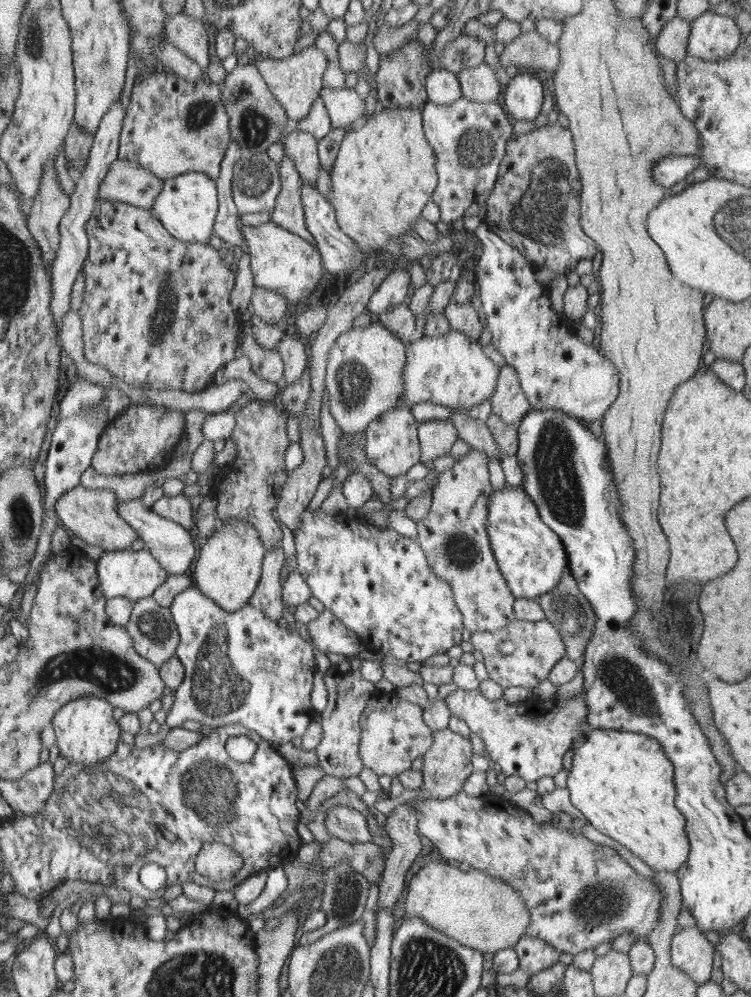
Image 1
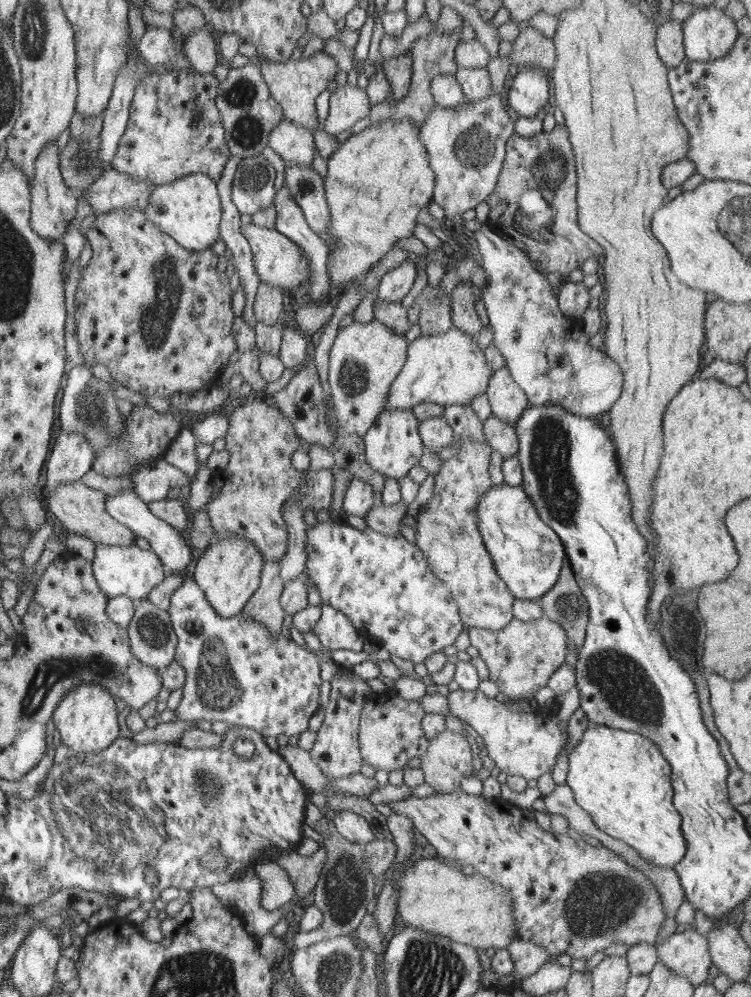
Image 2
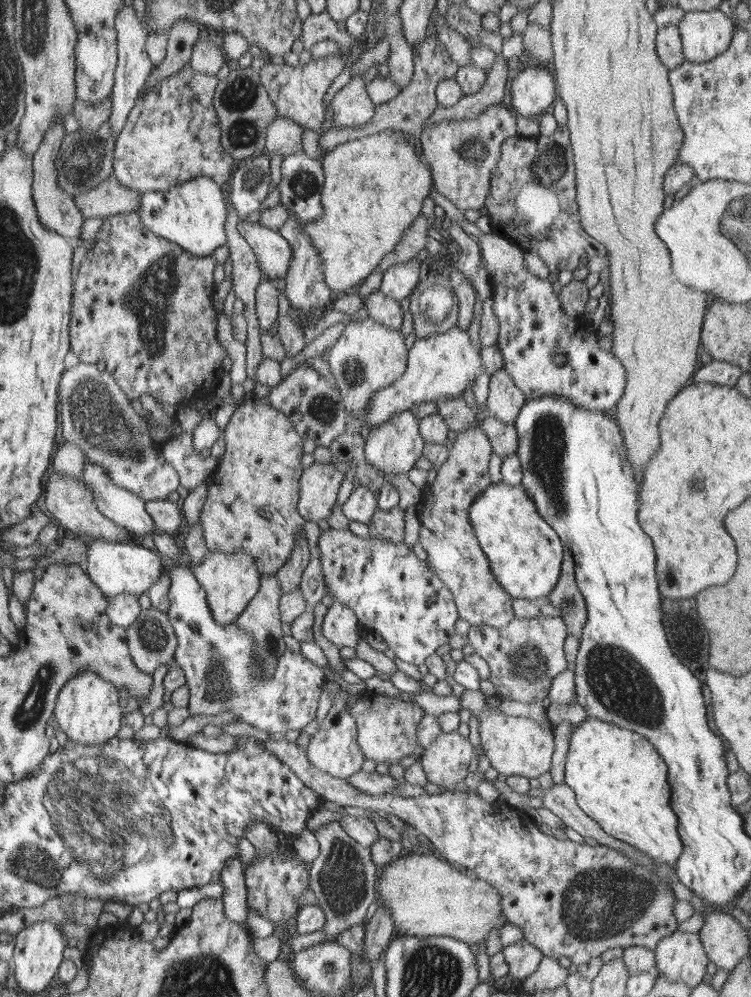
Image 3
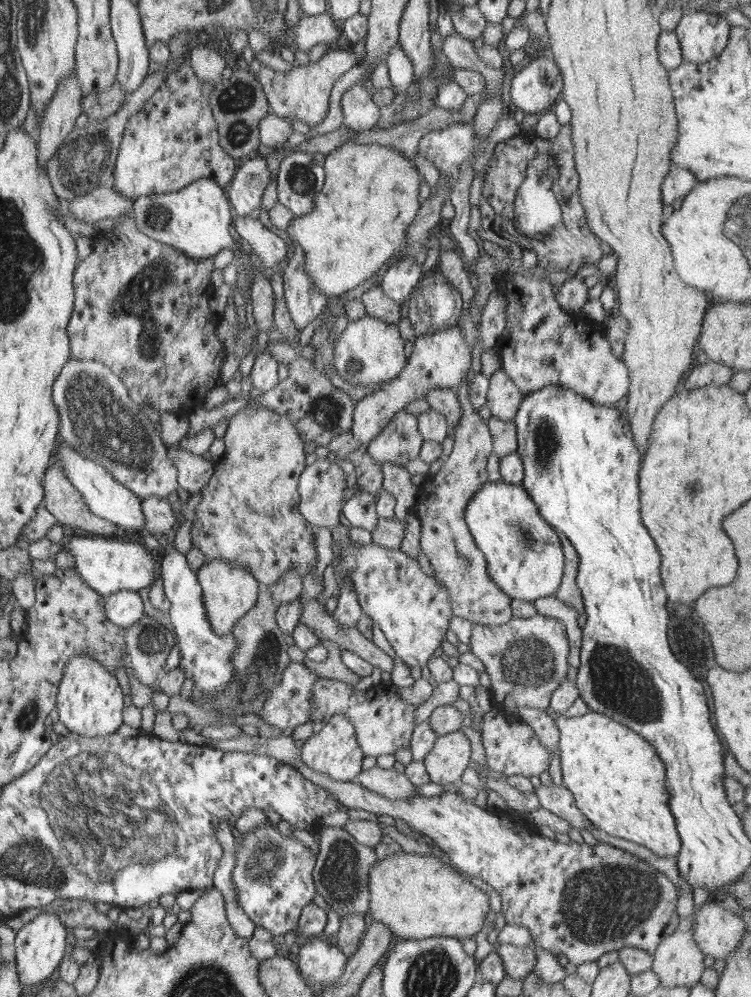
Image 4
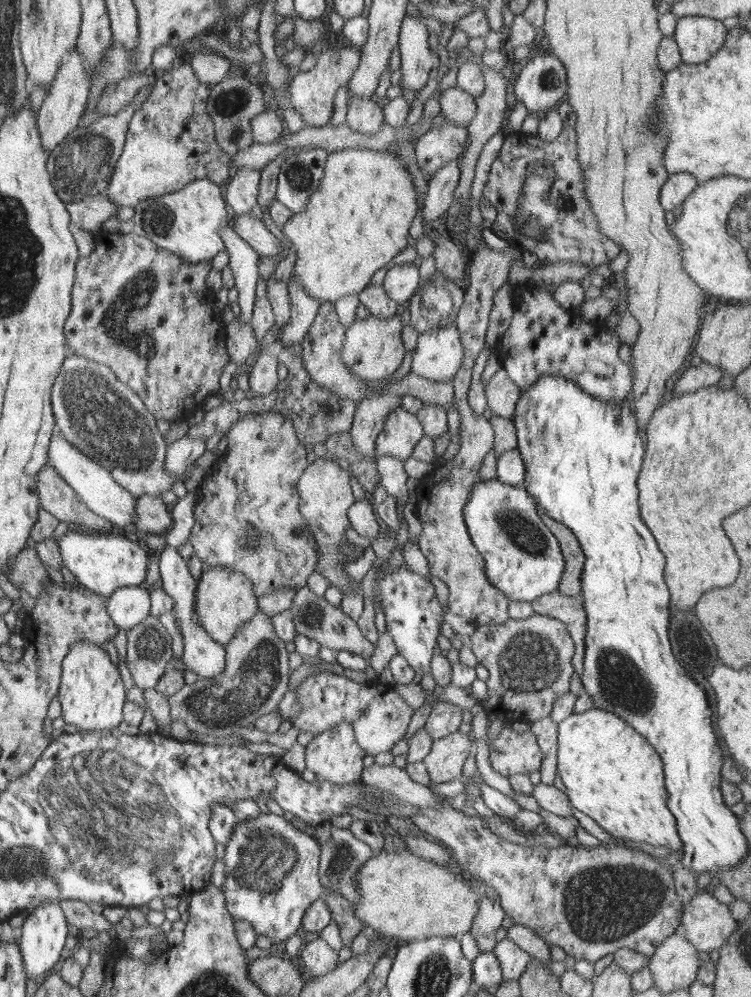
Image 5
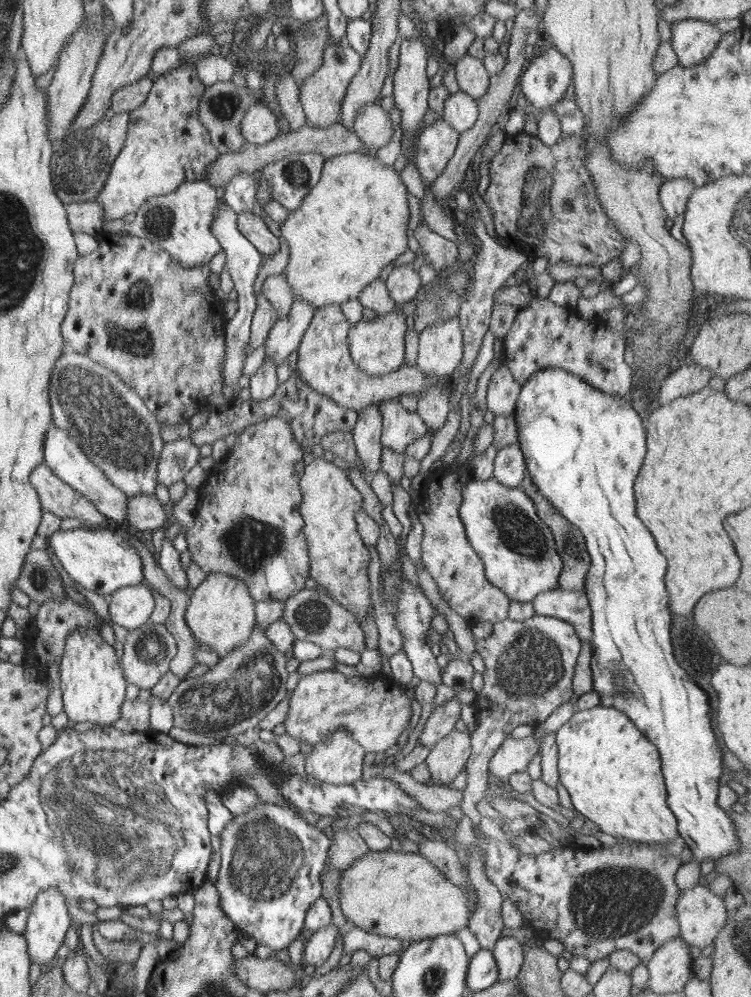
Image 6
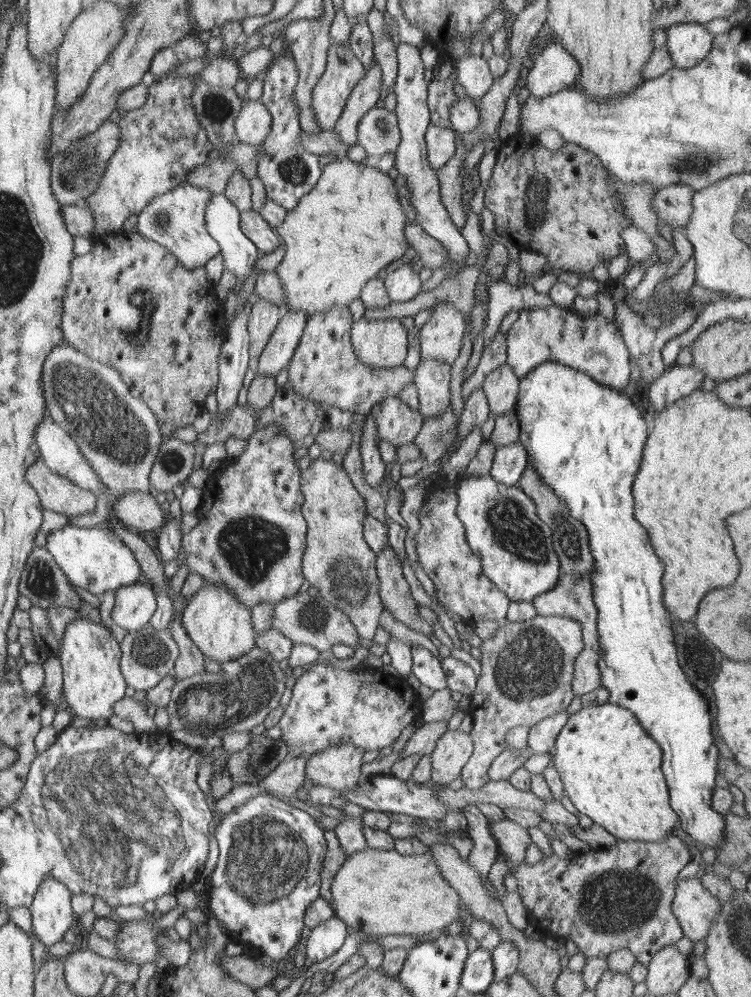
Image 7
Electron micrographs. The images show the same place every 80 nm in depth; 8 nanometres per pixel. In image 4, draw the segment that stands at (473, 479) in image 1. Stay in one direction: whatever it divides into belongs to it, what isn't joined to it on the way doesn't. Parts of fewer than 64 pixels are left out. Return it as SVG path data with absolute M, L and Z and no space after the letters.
M462 380L459 388L454 390L457 402L460 404L460 417L454 427L454 437L451 452L439 470L432 476L426 476L422 483L422 490L427 500L417 500L415 513L421 527L419 546L421 552L427 557L434 576L444 584L448 594L450 611L454 618L465 618L472 625L500 625L506 623L511 617L510 598L488 577L486 562L481 551L475 546L473 537L469 533L464 521L464 510L473 493L485 482L486 460L492 452L492 438L483 419L479 417L476 409L471 406L468 399L469 382Z

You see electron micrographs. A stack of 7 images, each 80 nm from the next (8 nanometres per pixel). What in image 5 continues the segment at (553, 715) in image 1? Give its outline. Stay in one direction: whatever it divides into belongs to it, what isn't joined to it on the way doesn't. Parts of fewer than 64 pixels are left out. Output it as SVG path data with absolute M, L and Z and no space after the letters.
M499 720L497 723L501 724L499 735L487 742L489 766L493 772L503 777L539 772L543 755L531 730L517 733L517 730L511 729L511 726L505 726Z

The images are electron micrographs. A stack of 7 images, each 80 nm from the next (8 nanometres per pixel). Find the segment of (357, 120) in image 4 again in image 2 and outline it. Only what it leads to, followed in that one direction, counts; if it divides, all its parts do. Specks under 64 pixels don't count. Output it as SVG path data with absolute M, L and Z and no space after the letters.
M339 86L331 91L328 98L328 116L324 120L327 134L347 133L350 127L370 113L365 92L357 86Z

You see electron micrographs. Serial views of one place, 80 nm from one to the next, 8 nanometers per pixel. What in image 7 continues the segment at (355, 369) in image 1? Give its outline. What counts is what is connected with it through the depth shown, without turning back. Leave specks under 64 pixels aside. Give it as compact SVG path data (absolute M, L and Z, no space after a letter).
M361 318L350 329L350 341L357 358L370 367L401 367L406 357L407 333L397 318Z

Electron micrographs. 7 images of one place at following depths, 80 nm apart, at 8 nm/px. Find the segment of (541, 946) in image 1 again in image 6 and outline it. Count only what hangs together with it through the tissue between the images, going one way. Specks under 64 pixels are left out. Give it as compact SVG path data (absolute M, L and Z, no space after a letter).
M500 937L490 951L497 967L499 981L520 976L519 970L523 964L523 952L521 944L515 937Z

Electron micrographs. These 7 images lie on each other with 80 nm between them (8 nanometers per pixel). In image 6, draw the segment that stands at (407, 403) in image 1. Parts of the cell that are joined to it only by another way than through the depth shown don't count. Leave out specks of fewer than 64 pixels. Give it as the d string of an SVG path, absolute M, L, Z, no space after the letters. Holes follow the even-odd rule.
M457 316L437 320L418 334L415 366L423 373L447 378L462 358L462 332ZM370 404L358 411L358 418L351 429L356 454L363 464L364 475L369 479L380 469L380 412L378 404Z

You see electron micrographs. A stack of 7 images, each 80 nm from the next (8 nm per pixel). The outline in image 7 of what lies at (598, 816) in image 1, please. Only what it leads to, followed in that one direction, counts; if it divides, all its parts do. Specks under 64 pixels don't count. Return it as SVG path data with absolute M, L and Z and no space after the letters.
M609 702L576 711L573 715L568 716L566 724L561 728L559 735L557 735L554 752L553 767L555 767L555 771L557 771L557 775L562 782L564 795L569 797L569 801L571 801L571 804L579 813L592 820L592 824L599 825L611 834L611 836L622 841L653 843L666 838L669 833L673 834L673 830L675 830L675 826L677 826L678 816L675 815L675 812L673 812L669 806L666 782L662 771L659 770L659 764L661 764L662 758L661 750L659 750L659 746L645 734L644 730L641 729L638 720L633 716L631 711L628 711L625 707L619 706L618 704L611 704Z

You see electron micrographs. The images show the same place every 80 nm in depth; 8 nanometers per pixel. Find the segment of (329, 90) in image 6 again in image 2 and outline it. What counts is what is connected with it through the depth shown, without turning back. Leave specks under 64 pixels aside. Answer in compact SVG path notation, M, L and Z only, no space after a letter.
M315 51L308 58L298 60L289 58L285 62L261 59L261 64L258 67L269 94L281 107L283 118L311 130L313 146L319 151L321 158L327 160L339 142L336 140L336 135L327 134L323 129L316 130L318 118L315 110L315 99L318 94L326 90L328 82L339 71L336 62L324 52Z

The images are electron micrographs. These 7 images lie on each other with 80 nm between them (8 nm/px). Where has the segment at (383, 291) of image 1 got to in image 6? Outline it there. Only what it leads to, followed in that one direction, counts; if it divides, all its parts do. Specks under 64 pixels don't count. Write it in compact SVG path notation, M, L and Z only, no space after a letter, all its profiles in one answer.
M410 265L393 267L384 281L388 296L396 304L411 301L419 295L420 279Z

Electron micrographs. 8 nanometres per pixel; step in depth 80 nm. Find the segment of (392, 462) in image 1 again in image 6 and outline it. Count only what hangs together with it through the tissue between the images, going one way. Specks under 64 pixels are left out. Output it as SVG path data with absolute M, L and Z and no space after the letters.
M396 399L380 401L380 443L396 453L404 450L414 440L421 438L426 431L426 424L414 411L408 411Z

